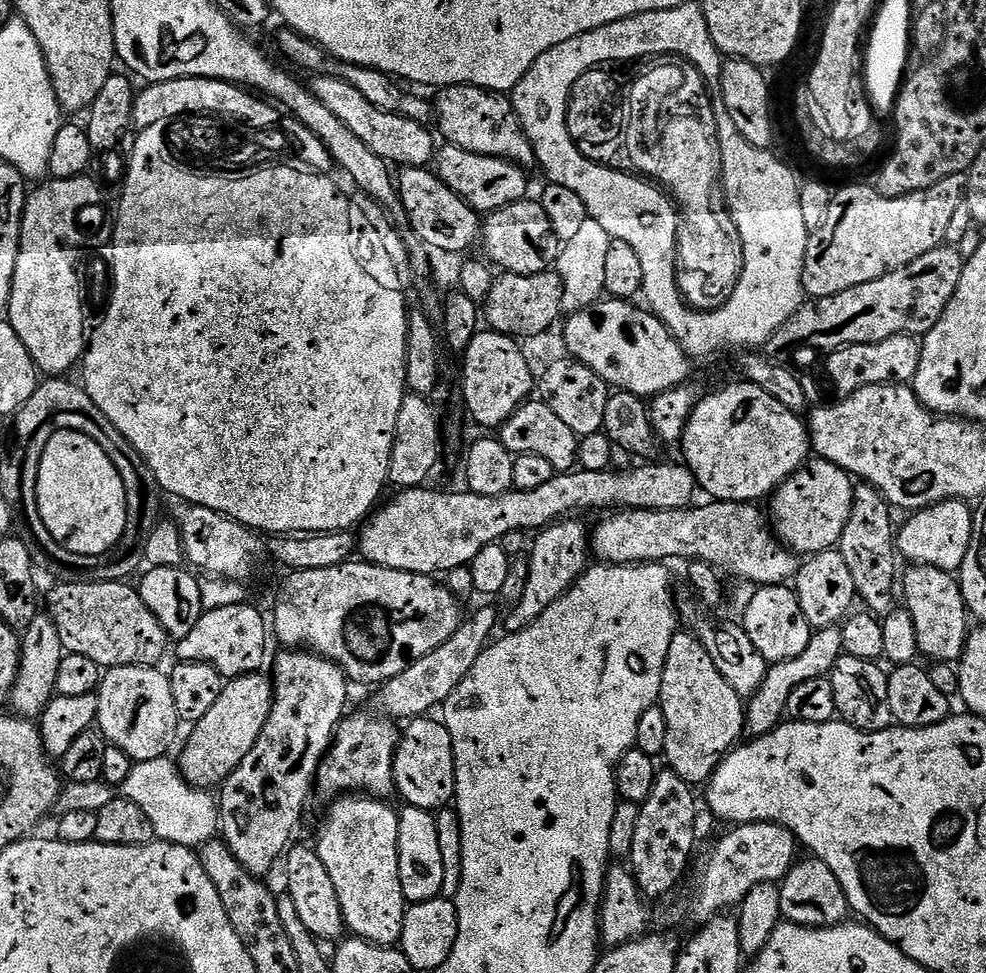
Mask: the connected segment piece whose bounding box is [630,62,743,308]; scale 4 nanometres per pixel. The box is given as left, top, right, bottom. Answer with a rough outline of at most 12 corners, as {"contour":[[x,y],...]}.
{"contour":[[696,68],[634,80],[636,164],[678,209],[680,284],[722,302],[743,250]]}

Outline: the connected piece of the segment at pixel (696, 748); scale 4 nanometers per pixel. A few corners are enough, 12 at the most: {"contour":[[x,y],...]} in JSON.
{"contour":[[691,631],[662,674],[667,767],[711,780],[746,732],[745,701]]}

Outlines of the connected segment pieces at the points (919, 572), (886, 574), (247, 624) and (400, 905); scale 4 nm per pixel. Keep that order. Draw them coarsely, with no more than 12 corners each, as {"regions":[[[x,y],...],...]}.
{"regions":[[[925,564],[900,578],[919,653],[955,663],[970,621],[957,577]],[[852,489],[838,550],[859,603],[877,618],[898,604],[888,501]],[[252,602],[207,609],[175,645],[225,681],[259,673],[270,624]],[[344,794],[314,847],[345,929],[399,945],[397,809]]]}

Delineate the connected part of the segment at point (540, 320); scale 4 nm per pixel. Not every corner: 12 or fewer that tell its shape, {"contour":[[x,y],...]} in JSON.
{"contour":[[557,271],[499,275],[484,301],[493,331],[545,334],[562,314]]}

